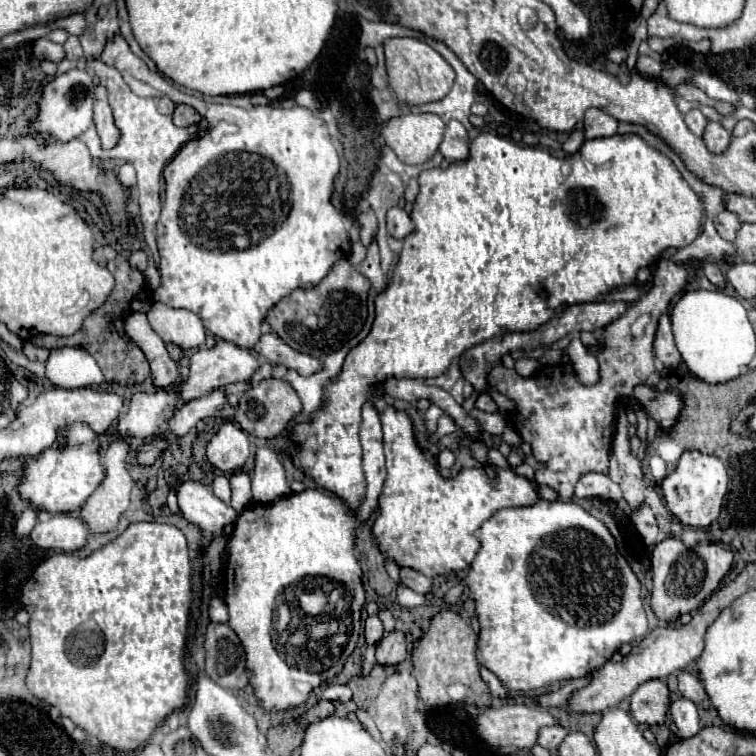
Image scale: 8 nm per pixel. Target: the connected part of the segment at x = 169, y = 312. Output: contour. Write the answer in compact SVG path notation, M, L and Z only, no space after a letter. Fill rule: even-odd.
M154 302L147 313L151 329L165 341L187 349L197 349L205 343L205 327L201 319L187 309L173 309Z

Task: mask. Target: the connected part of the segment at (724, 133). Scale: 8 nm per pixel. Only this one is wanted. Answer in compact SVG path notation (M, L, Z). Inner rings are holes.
M707 121L705 133L703 133L703 141L705 141L709 151L713 151L713 153L725 151L729 147L729 139L731 139L731 133L721 123Z

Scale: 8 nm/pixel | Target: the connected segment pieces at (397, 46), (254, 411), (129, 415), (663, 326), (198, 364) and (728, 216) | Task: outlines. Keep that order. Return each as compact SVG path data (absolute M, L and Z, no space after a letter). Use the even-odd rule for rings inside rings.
M395 37L385 41L385 67L387 67L389 89L407 107L439 101L449 93L455 79L453 69L445 63L445 59L437 51L433 51L423 41L409 39L409 37L403 37L403 39Z
M265 379L245 391L233 419L249 435L263 437L263 439L275 439L277 435L281 435L287 429L289 421L293 421L297 413L301 413L301 399L297 397L295 389L287 381Z
M159 389L155 393L135 393L129 405L129 411L119 417L117 431L121 437L131 435L131 443L139 449L141 463L153 463L155 455L159 455L167 443L159 439L161 425L171 417L173 405L181 405L181 401L167 401L167 391ZM153 435L157 443L145 443L145 439Z
M667 313L661 315L661 319L659 319L659 329L657 329L657 335L655 335L653 353L657 355L657 359L665 367L679 367L679 363L681 363L681 353L675 347L673 331L671 331L671 319L669 319Z
M217 339L215 347L211 349L197 349L191 355L191 369L189 369L189 379L179 387L181 397L187 401L197 399L197 397L205 397L209 395L213 389L231 385L231 383L239 383L239 381L249 381L253 377L253 373L261 367L259 357L255 357L251 351L241 349L239 345L231 343L231 341L223 341Z
M723 211L721 215L717 215L715 229L717 229L717 233L719 233L723 239L733 241L733 239L735 239L735 233L737 233L737 229L739 229L739 227L741 227L741 223L739 223L739 219L737 219L737 215L735 215L735 213Z

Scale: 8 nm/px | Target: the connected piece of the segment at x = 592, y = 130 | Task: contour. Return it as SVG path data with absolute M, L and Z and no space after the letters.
M589 109L585 113L585 137L595 139L595 137L611 137L617 133L617 121L609 117L601 109Z

